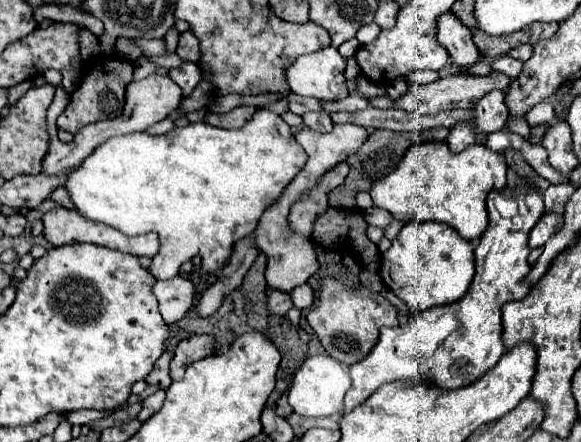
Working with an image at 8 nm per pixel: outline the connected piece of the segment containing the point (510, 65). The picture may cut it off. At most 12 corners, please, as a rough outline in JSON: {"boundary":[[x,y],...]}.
{"boundary":[[502,56],[492,62],[494,70],[516,78],[524,62],[512,56]]}

